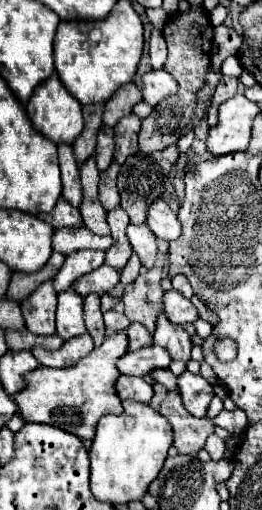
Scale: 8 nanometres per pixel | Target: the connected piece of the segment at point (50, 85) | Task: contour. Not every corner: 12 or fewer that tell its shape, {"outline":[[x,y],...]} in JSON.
{"outline":[[56,73],[26,103],[32,125],[54,143],[84,129],[80,103]]}

